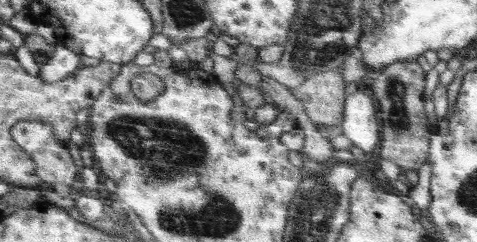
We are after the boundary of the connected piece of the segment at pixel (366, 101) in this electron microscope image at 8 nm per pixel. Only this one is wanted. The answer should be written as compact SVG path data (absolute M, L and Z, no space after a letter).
M364 92L350 94L346 100L344 121L337 131L369 155L381 140L380 121L372 98Z

